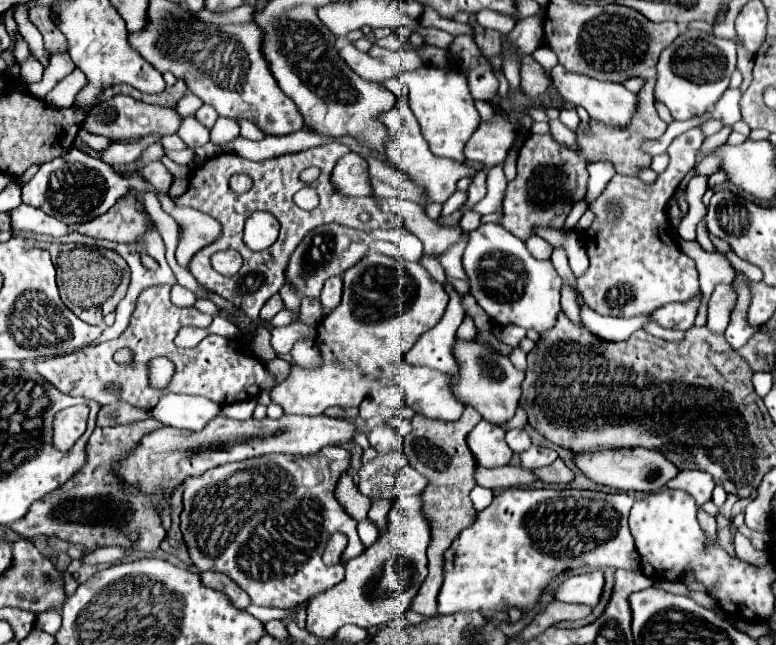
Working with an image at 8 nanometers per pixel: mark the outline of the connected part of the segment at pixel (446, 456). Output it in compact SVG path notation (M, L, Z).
M465 407L465 413L459 421L447 423L447 421L431 421L427 417L413 417L413 429L409 435L403 437L405 445L405 455L411 463L413 469L417 469L421 475L427 477L427 485L421 493L423 499L423 517L431 527L431 541L427 547L427 557L429 557L429 575L419 587L411 609L419 615L433 617L435 613L435 593L439 593L439 585L443 583L443 551L451 545L455 535L471 525L475 519L475 509L469 499L471 489L475 487L475 457L465 441L467 433L481 421L479 413L475 409Z

